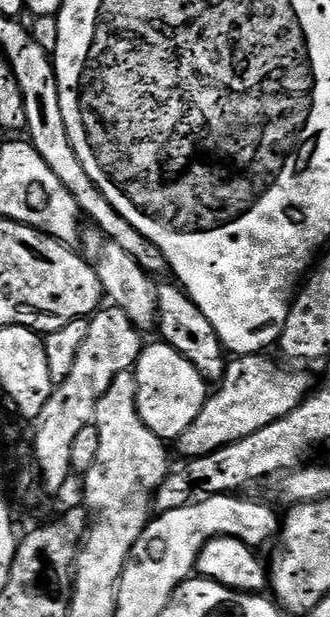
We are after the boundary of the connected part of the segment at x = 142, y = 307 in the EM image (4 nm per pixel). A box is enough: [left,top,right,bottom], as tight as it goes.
[80,228,158,334]

